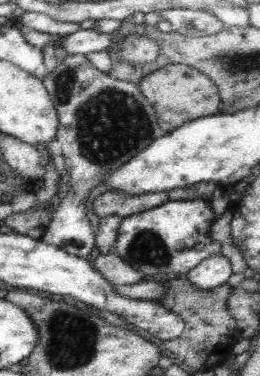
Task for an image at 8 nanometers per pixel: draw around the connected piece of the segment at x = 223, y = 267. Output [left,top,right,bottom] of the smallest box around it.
[186,253,231,291]

